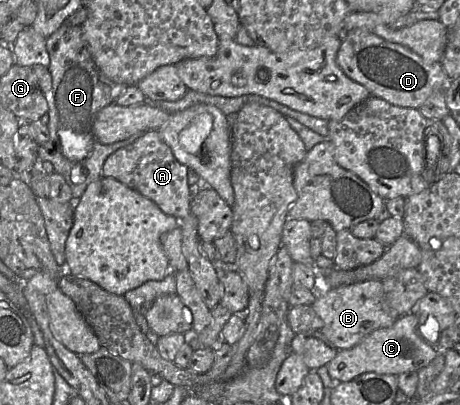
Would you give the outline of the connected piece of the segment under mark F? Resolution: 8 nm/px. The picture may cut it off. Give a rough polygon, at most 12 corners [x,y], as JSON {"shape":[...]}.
{"shape":[[81,25],[47,38],[53,164],[75,202],[108,156],[143,133],[101,144],[98,111],[128,86],[99,70]]}

